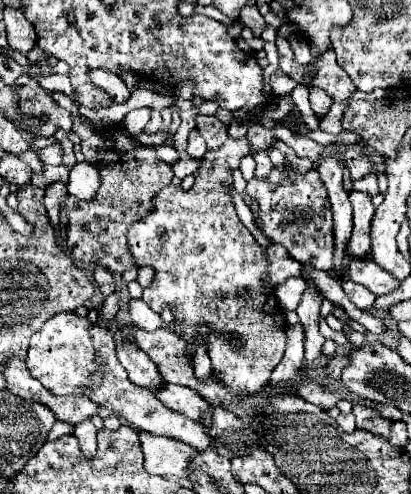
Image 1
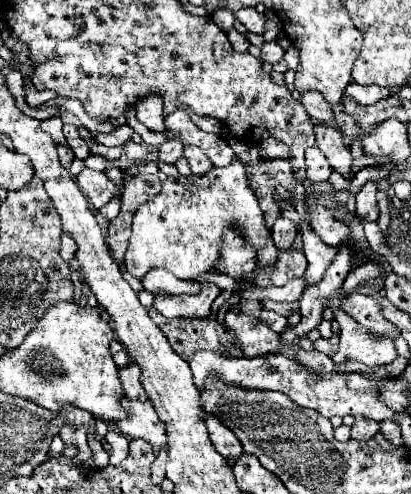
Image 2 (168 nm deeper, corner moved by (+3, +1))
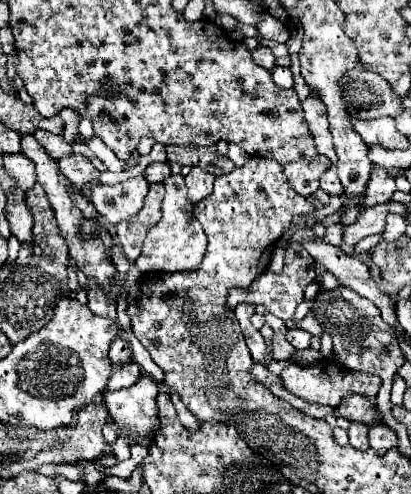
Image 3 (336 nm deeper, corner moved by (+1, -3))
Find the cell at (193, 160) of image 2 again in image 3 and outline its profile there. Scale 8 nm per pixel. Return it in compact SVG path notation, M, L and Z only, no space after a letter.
M192 168L190 174L186 176L188 200L192 204L204 200L212 192L212 184L214 184L214 176L210 176L208 172L202 172L200 168Z

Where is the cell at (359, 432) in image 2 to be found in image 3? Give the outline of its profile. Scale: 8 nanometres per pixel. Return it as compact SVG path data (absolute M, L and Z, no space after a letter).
M352 422L350 428L348 428L348 436L350 436L352 448L368 450L368 426L364 426L360 422Z

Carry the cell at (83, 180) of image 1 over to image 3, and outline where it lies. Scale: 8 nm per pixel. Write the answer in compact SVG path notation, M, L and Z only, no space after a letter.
M138 176L116 186L94 184L90 200L96 206L98 214L116 226L122 220L128 220L134 214L138 214L146 194L148 194L148 182L142 176Z

